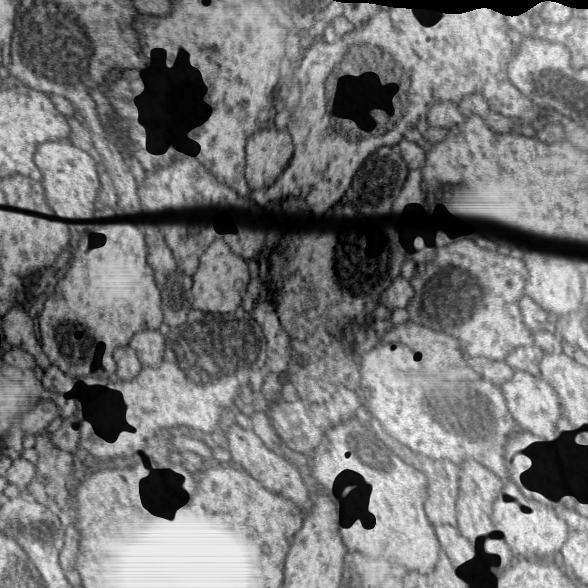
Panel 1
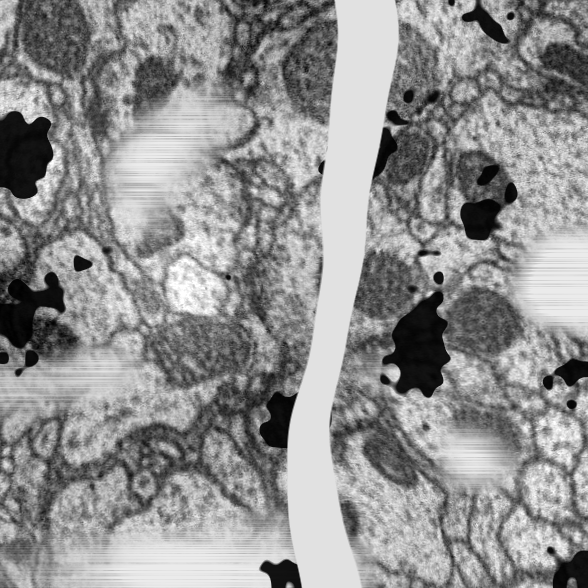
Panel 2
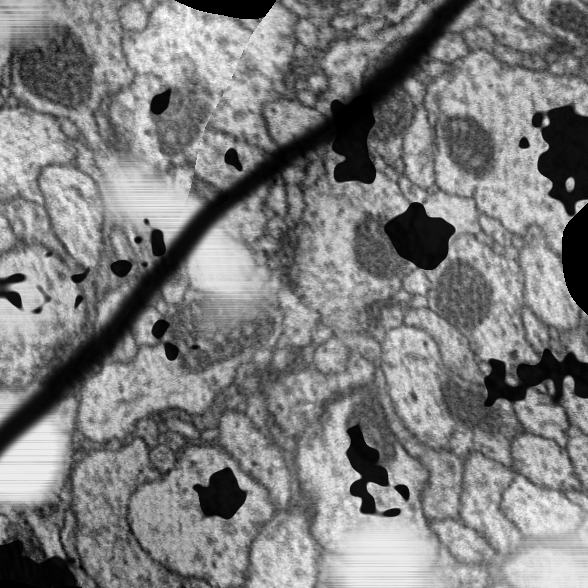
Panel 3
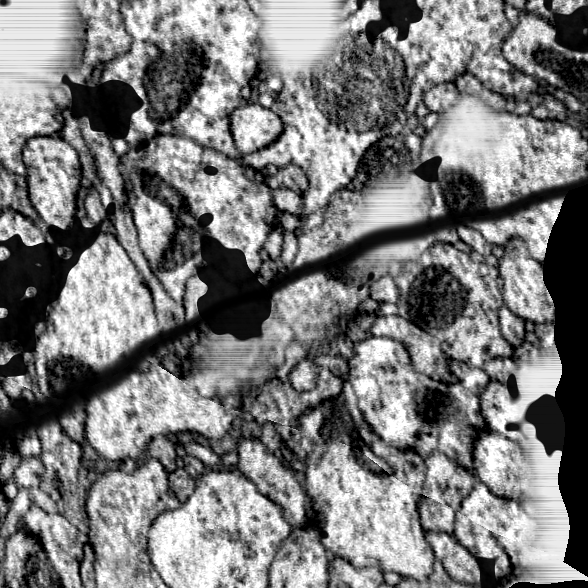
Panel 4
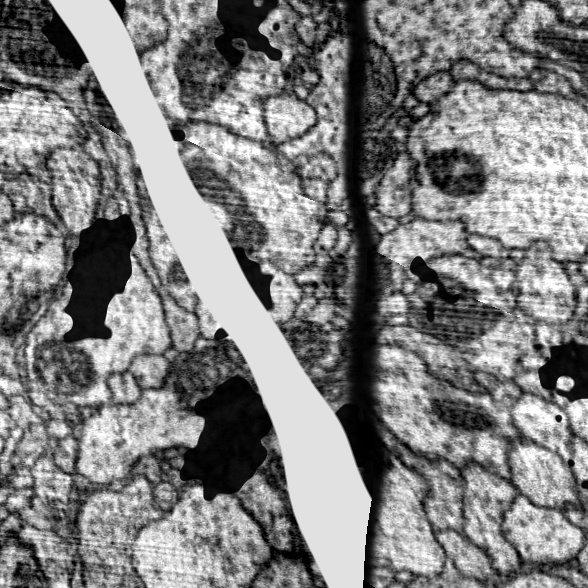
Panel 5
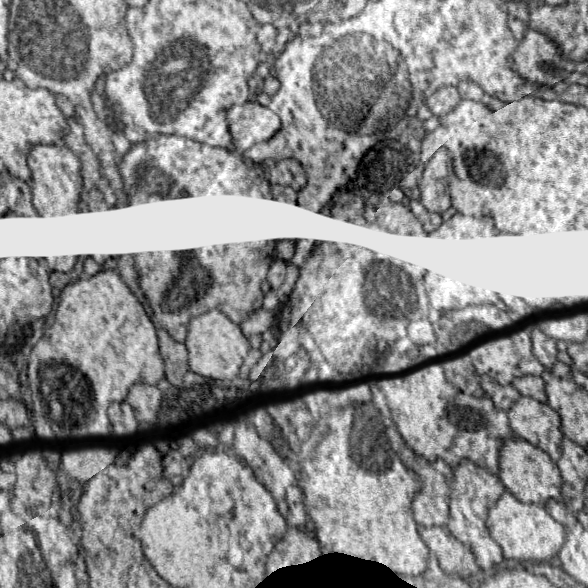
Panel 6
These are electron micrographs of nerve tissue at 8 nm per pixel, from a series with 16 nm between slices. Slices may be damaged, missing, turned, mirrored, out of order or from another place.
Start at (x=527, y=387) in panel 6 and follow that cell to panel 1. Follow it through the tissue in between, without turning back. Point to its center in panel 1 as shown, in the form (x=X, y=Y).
(x=526, y=359)

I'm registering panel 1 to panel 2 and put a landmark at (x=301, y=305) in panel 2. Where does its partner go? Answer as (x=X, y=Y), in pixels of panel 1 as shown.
(x=313, y=288)

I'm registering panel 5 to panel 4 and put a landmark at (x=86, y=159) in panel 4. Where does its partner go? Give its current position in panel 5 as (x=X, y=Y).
(x=108, y=171)

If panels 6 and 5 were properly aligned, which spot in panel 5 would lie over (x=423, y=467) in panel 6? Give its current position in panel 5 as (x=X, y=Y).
(x=425, y=466)

